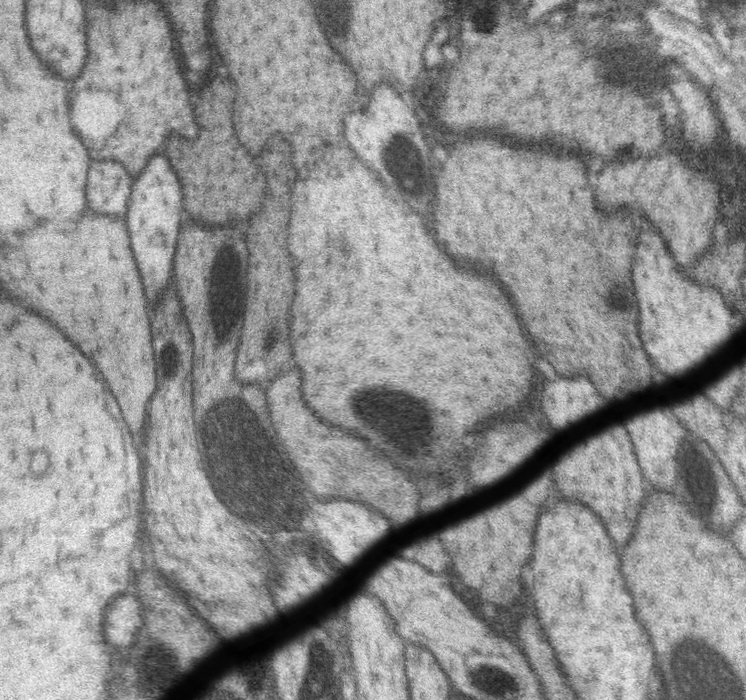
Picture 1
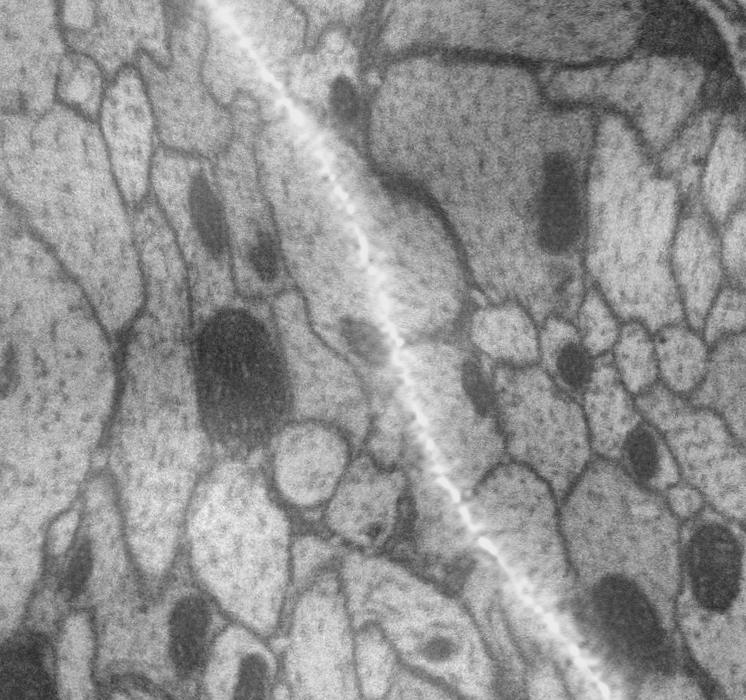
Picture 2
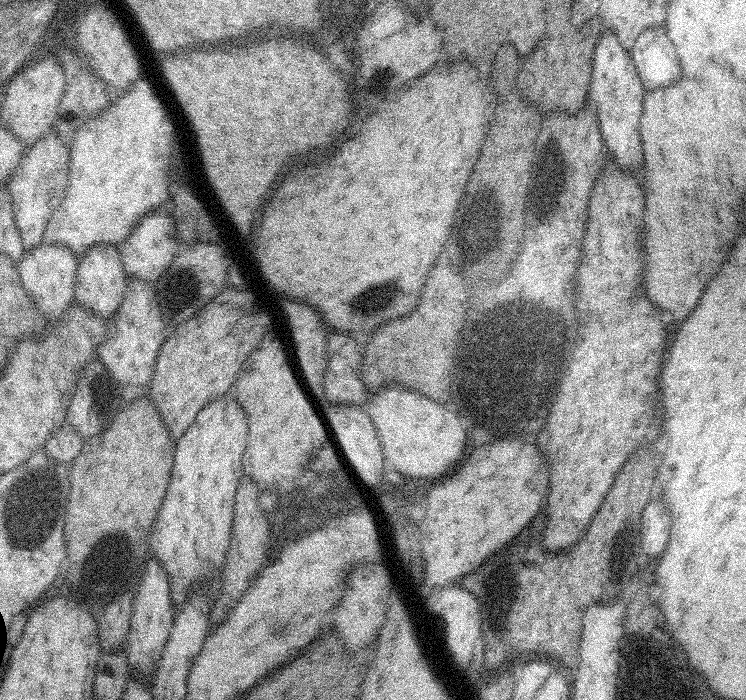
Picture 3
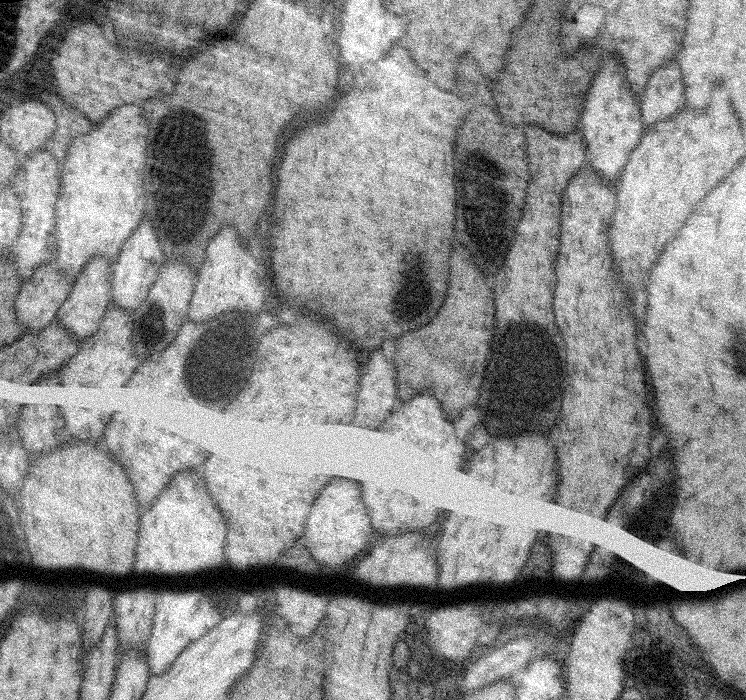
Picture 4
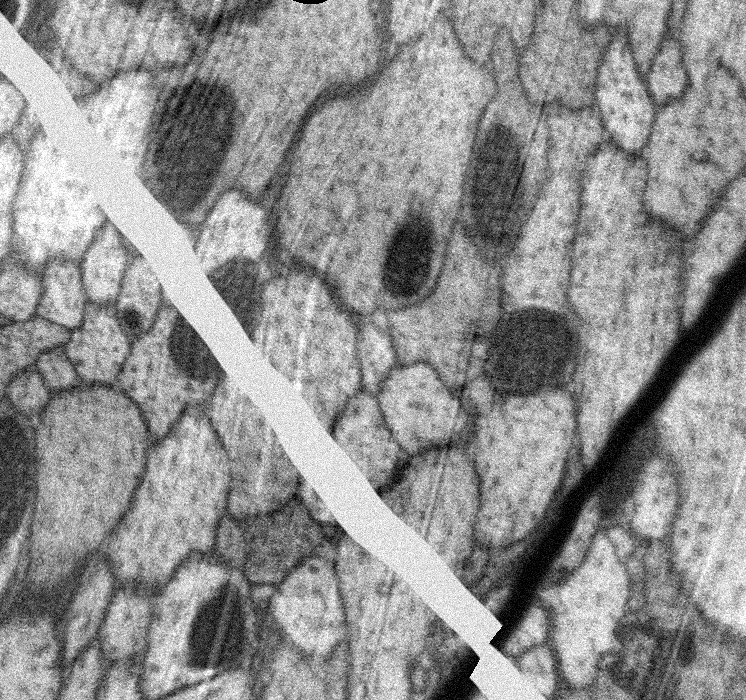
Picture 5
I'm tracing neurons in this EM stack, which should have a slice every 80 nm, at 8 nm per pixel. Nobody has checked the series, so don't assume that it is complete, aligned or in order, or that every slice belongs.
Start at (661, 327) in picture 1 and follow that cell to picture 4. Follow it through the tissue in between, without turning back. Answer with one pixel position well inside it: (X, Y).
(101, 200)

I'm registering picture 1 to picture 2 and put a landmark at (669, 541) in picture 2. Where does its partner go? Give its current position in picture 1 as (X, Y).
(738, 576)

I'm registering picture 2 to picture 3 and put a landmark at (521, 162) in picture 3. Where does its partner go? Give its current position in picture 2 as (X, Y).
(226, 182)

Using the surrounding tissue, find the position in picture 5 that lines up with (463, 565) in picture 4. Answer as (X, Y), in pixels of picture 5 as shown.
(496, 497)

